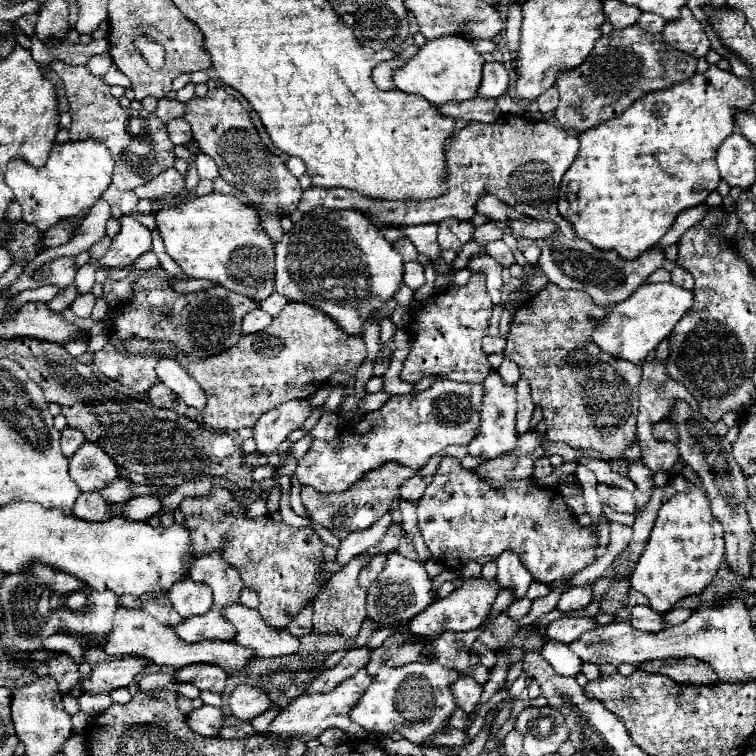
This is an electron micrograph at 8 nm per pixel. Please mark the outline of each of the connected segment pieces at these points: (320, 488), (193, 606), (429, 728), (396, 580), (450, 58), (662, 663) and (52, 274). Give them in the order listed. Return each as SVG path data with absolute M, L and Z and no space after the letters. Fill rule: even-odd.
M451 380L435 382L431 388L419 392L419 394L407 394L407 396L391 396L383 408L371 412L365 416L365 420L371 424L365 430L359 430L355 436L353 432L343 433L343 441L337 437L335 440L324 441L315 439L311 442L311 448L307 450L305 458L297 462L295 476L301 486L311 486L321 494L333 494L347 490L353 482L357 482L365 472L379 468L385 462L397 462L403 466L409 466L413 470L419 470L421 464L425 464L431 456L441 454L445 446L451 444L469 444L469 440L479 432L479 412L481 412L481 396L483 386L481 384L461 384Z
M189 578L181 580L181 584L173 584L169 590L169 600L173 608L181 614L181 618L205 614L213 606L213 596L207 584L197 584Z
M413 662L401 668L383 666L373 678L371 686L351 710L351 720L357 722L369 736L399 732L403 738L421 744L423 738L447 726L447 718L457 708L449 686L461 678L459 672L447 670L439 664Z
M389 552L387 564L379 576L379 590L367 592L367 616L375 622L389 624L399 620L411 620L431 604L431 584L423 568L423 562L409 560L399 552Z
M439 36L437 40L427 40L417 54L407 60L405 66L395 68L393 82L399 90L409 94L419 94L435 106L443 106L449 100L469 100L477 96L481 82L483 58L471 44L461 36Z
M651 660L641 664L639 670L665 674L681 684L715 684L719 680L711 666L701 660Z
M57 258L49 266L45 266L45 274L51 278L51 284L57 284L61 290L67 288L75 280L77 268L73 266L73 258Z

